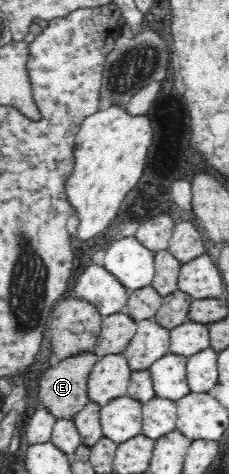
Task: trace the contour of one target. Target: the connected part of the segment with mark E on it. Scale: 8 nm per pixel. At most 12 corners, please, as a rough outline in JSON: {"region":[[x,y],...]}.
{"region":[[93,352],[50,366],[38,397],[57,421],[73,421],[90,402]]}

